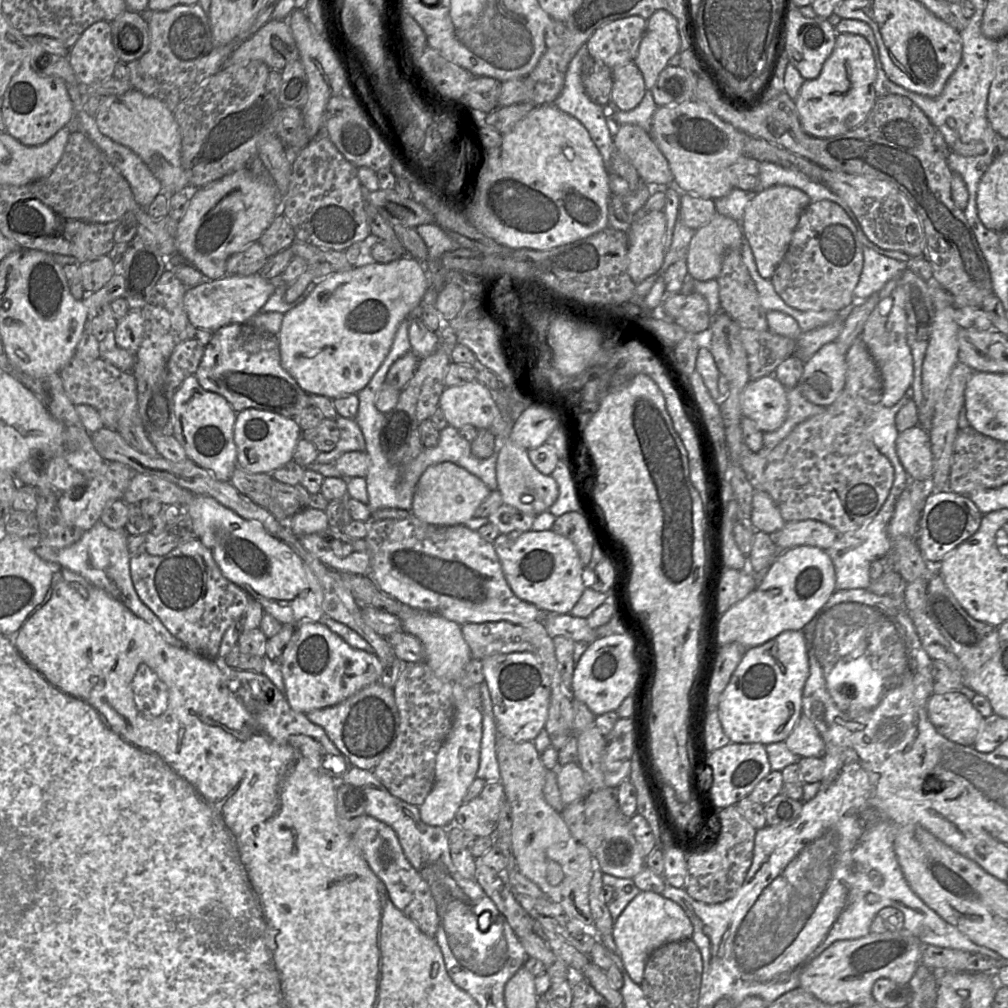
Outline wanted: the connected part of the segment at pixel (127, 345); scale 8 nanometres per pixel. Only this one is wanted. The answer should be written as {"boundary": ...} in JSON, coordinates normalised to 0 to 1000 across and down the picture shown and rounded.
{"boundary":[[[129,307],[120,317],[116,317],[112,329],[112,339],[117,344],[135,351],[138,347],[143,332],[143,313],[139,307]]]}

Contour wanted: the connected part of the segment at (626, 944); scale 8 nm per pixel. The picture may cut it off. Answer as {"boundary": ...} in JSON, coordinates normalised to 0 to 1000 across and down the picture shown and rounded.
{"boundary":[[[635,884],[609,916],[608,931],[615,943],[618,957],[632,976],[638,973],[644,947],[659,937],[686,932],[688,918],[672,896],[657,887]]]}

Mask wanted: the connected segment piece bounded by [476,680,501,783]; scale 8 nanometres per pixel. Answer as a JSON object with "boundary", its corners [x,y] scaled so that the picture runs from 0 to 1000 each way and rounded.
{"boundary":[[[483,678],[476,679],[477,707],[478,707],[478,734],[473,772],[484,777],[497,776],[495,757],[492,749],[493,721],[489,708],[488,695]]]}

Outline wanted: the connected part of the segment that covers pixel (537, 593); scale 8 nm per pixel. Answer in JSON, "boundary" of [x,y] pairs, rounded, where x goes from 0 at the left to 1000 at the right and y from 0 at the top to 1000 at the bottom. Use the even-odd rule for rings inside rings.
{"boundary":[[[548,526],[519,528],[513,535],[496,530],[489,538],[501,574],[510,589],[538,606],[565,609],[581,584],[579,563],[568,538]]]}

